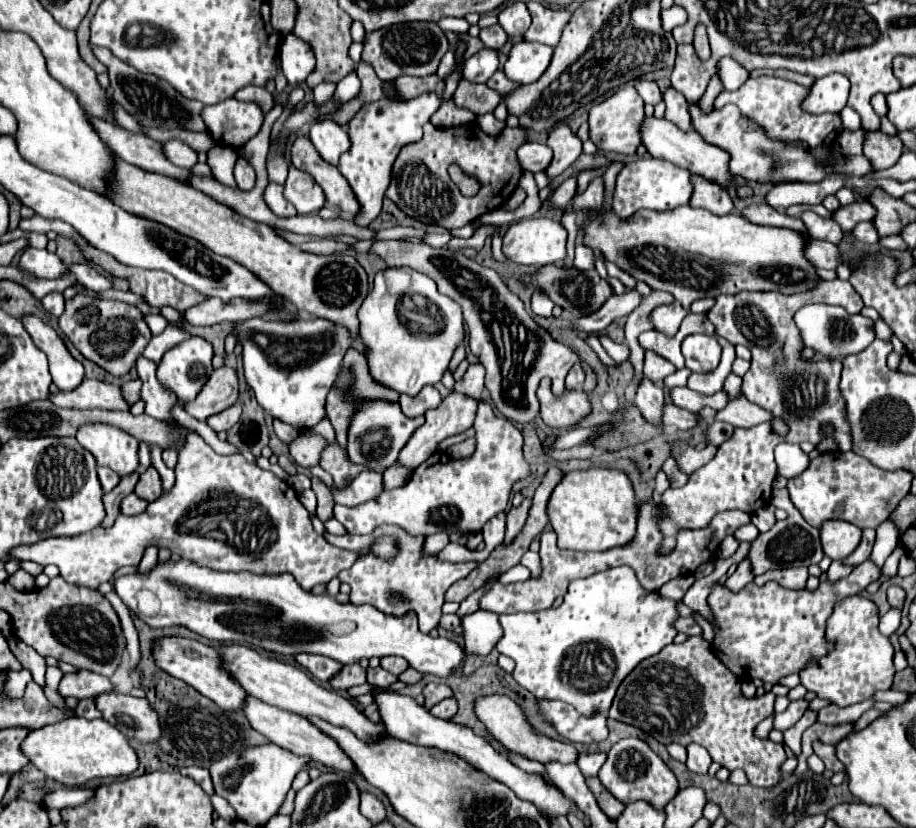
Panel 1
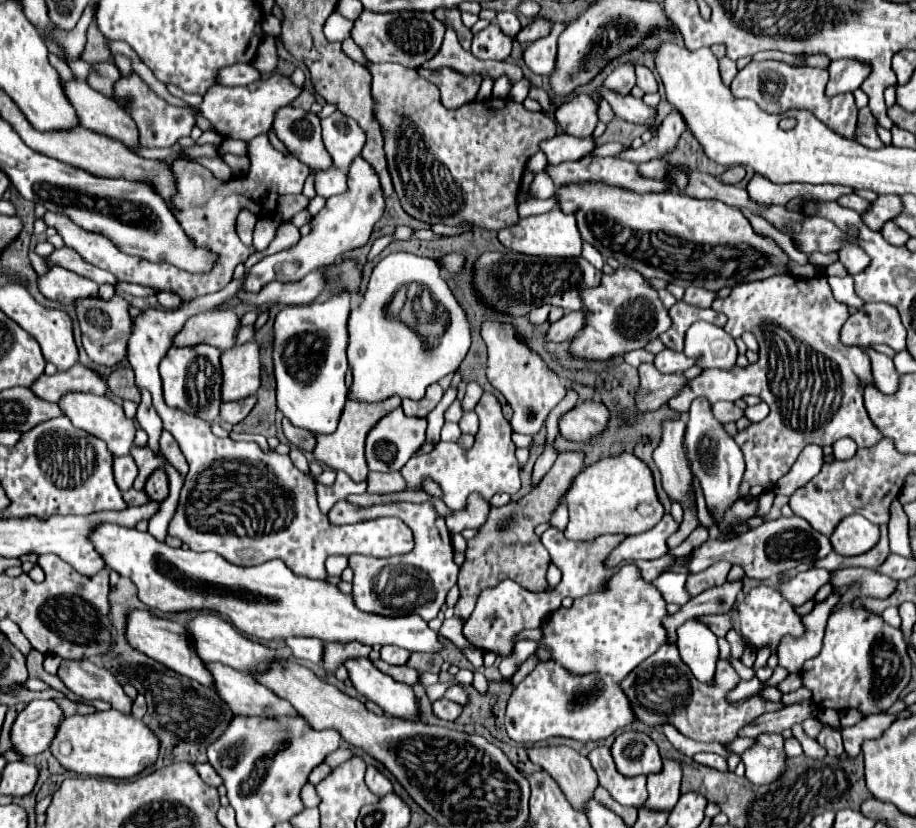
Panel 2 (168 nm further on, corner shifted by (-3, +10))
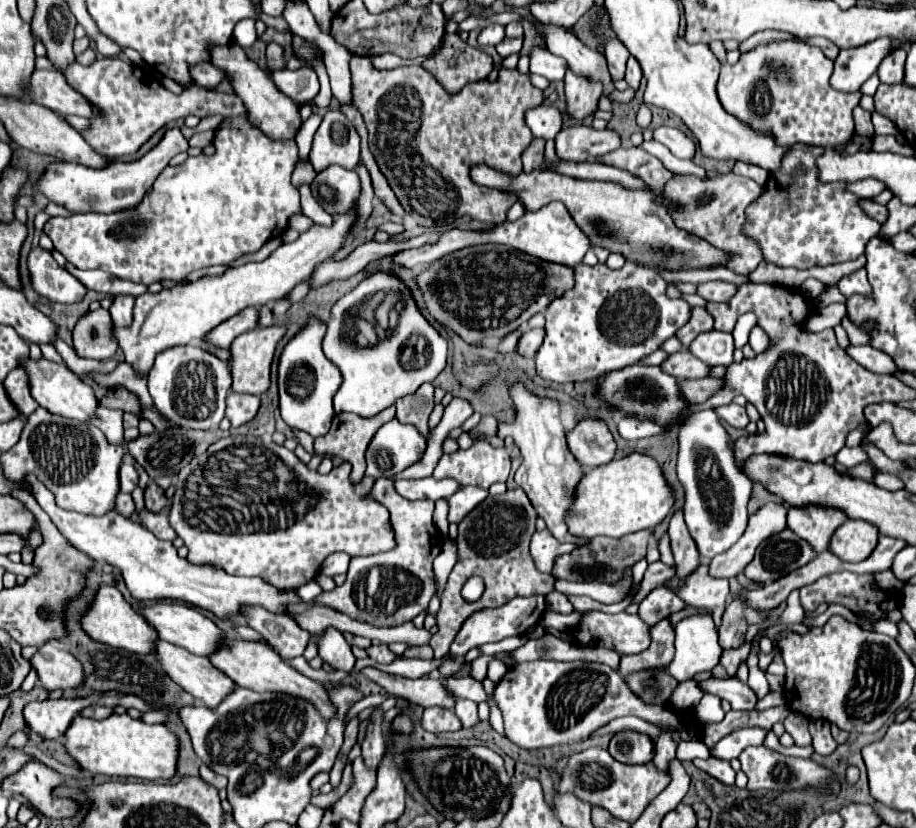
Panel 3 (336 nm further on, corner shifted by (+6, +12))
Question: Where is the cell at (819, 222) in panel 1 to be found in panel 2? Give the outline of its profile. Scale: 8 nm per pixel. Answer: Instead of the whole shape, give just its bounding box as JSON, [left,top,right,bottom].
[839,242,867,274]

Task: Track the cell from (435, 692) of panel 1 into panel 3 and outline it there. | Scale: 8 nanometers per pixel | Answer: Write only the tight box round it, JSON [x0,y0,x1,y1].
[454,698,480,728]

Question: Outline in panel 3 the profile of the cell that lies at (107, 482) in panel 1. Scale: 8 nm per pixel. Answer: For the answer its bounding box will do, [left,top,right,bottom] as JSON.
[120,464,138,494]

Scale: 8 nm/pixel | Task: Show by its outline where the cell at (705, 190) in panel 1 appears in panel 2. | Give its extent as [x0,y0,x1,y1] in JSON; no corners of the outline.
[719,166,745,184]

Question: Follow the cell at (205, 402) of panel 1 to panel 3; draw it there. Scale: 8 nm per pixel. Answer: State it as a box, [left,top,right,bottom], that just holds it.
[230,326,286,394]

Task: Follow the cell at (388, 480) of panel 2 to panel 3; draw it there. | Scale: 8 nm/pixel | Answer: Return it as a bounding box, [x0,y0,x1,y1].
[396,476,460,500]

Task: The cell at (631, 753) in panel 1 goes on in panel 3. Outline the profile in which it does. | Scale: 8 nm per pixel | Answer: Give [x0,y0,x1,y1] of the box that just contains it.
[608,730,654,764]

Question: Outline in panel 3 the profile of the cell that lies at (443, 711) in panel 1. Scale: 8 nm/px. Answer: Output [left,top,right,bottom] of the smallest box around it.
[422,708,462,734]

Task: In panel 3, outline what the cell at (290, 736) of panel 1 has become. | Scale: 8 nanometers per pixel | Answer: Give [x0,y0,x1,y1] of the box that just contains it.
[154,640,236,708]

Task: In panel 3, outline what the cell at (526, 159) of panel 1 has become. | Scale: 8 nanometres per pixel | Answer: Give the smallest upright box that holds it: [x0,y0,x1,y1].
[556,124,622,160]

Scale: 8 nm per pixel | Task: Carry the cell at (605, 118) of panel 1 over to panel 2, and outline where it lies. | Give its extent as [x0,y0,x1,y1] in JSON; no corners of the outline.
[603,64,635,96]

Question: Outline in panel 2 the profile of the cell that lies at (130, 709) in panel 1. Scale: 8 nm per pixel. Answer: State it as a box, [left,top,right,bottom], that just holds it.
[57,660,133,714]

